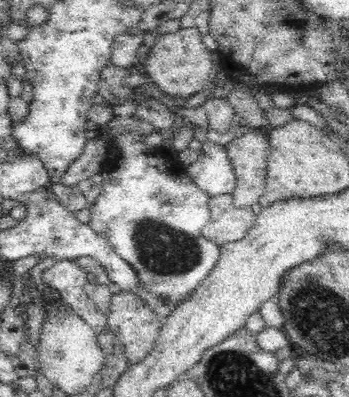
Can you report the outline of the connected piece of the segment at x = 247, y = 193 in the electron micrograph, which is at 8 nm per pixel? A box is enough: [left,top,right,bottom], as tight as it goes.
[225,129,269,209]

